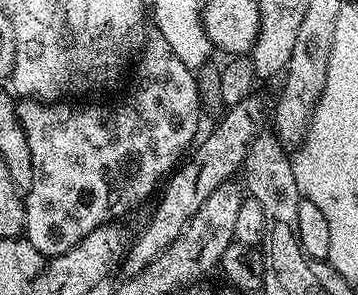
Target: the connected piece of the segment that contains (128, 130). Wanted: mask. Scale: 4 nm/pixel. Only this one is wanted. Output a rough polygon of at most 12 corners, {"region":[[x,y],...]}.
{"region":[[148,36],[116,105],[18,106],[45,259],[184,160],[201,85]]}

